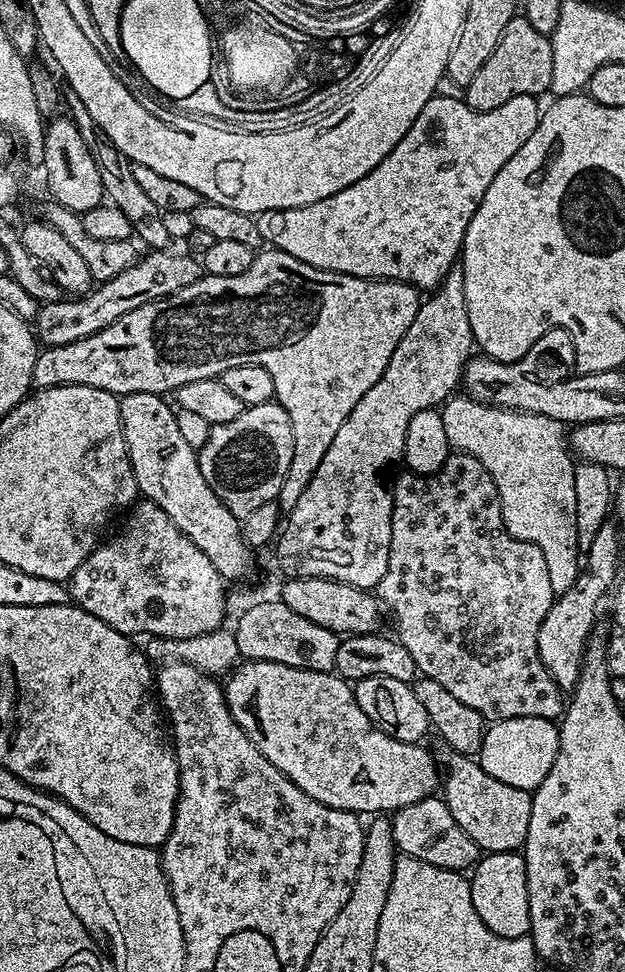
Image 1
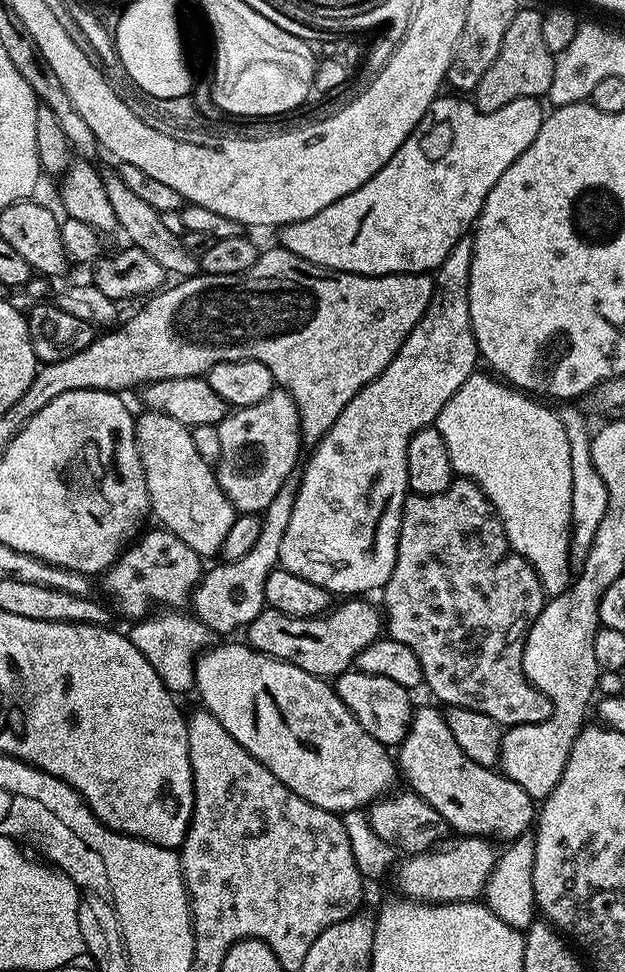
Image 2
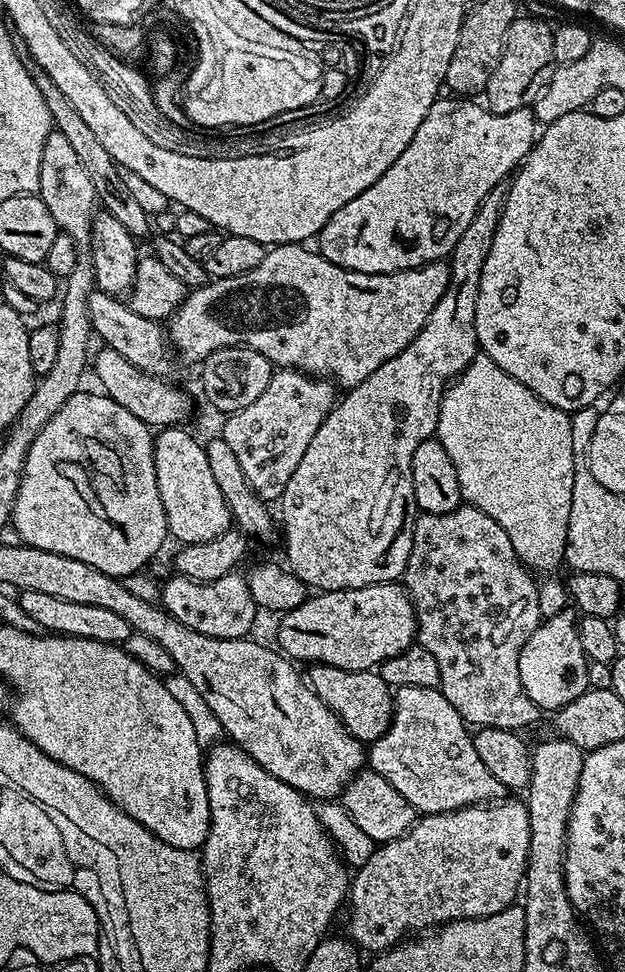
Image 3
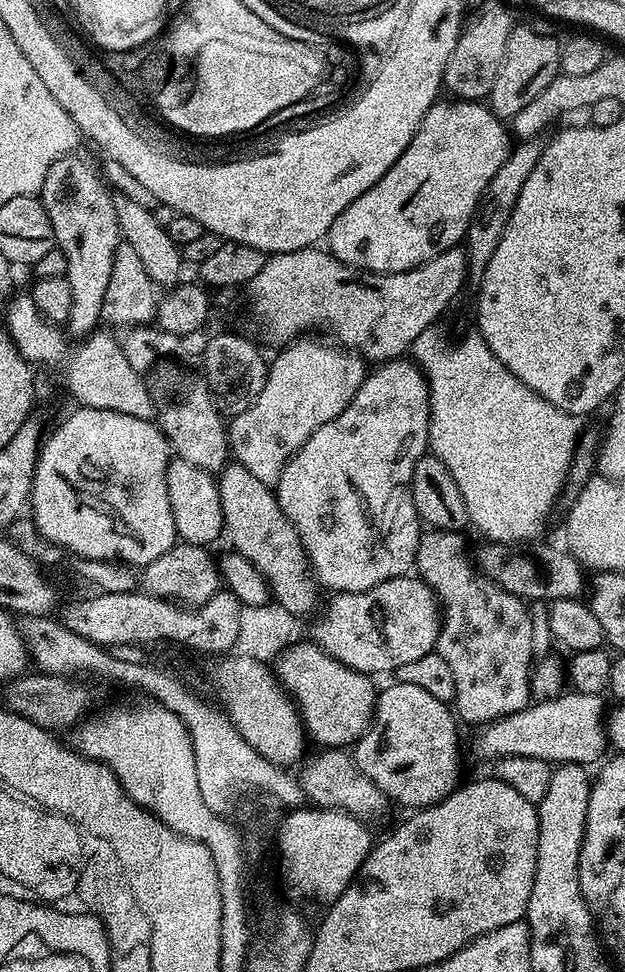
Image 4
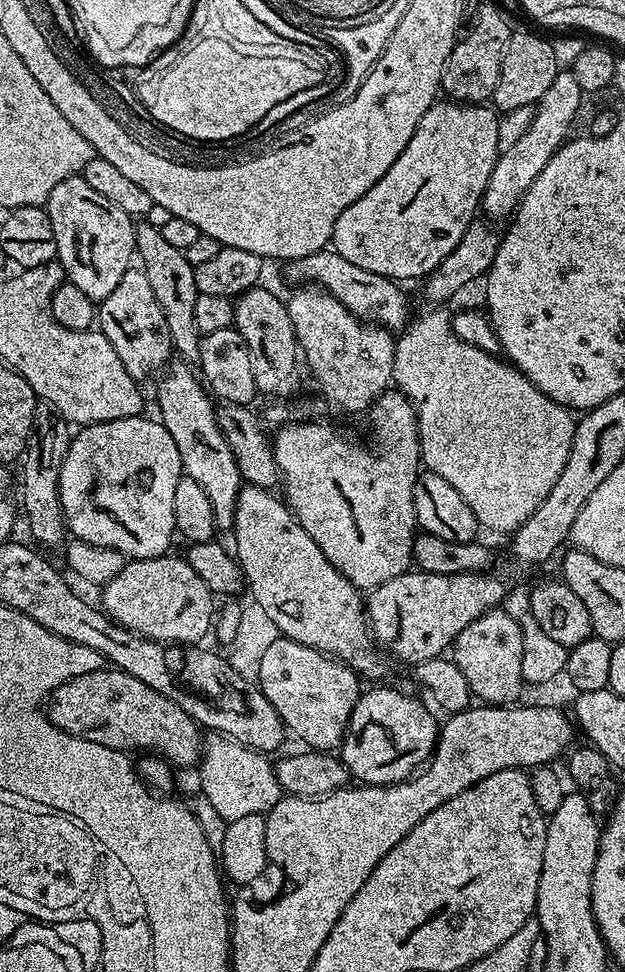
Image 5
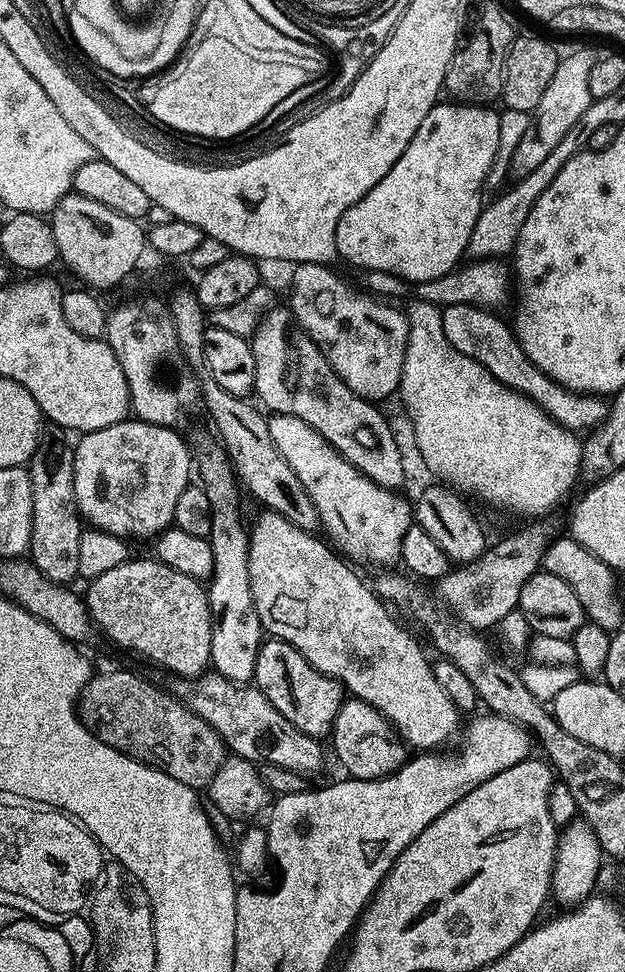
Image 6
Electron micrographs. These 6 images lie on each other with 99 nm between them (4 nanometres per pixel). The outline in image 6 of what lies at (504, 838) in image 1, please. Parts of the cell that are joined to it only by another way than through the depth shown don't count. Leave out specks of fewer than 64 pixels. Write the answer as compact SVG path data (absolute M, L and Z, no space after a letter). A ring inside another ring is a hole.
M348 698L341 703L336 720L332 723L330 741L332 740L332 748L349 777L379 780L381 776L396 771L406 760L406 755L400 750L401 745L391 735L393 733L389 730L387 721L376 708L361 700Z

